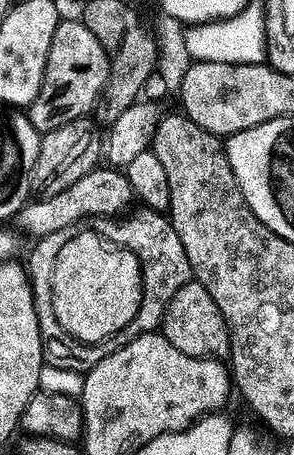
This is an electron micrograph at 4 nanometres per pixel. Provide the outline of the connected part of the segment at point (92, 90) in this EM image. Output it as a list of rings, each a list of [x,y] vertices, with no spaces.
[[[65,18],[54,33],[44,84],[39,97],[27,108],[28,118],[40,125],[61,125],[91,116],[100,94],[108,87],[112,67],[114,63],[110,52],[102,47],[102,41],[98,41],[79,18]]]

